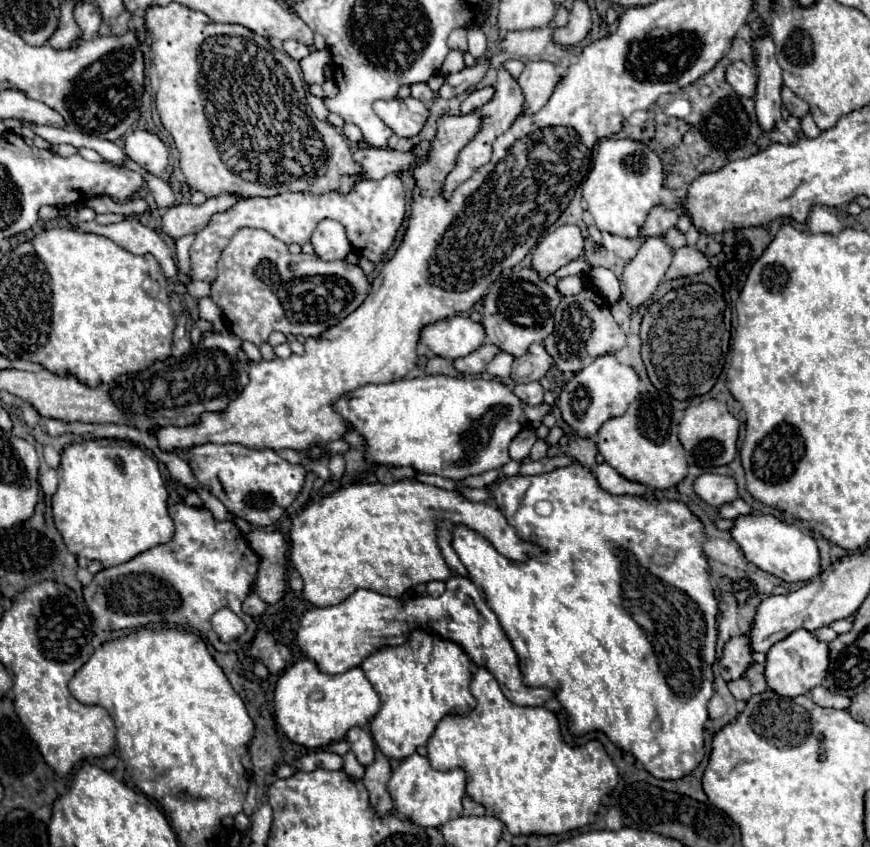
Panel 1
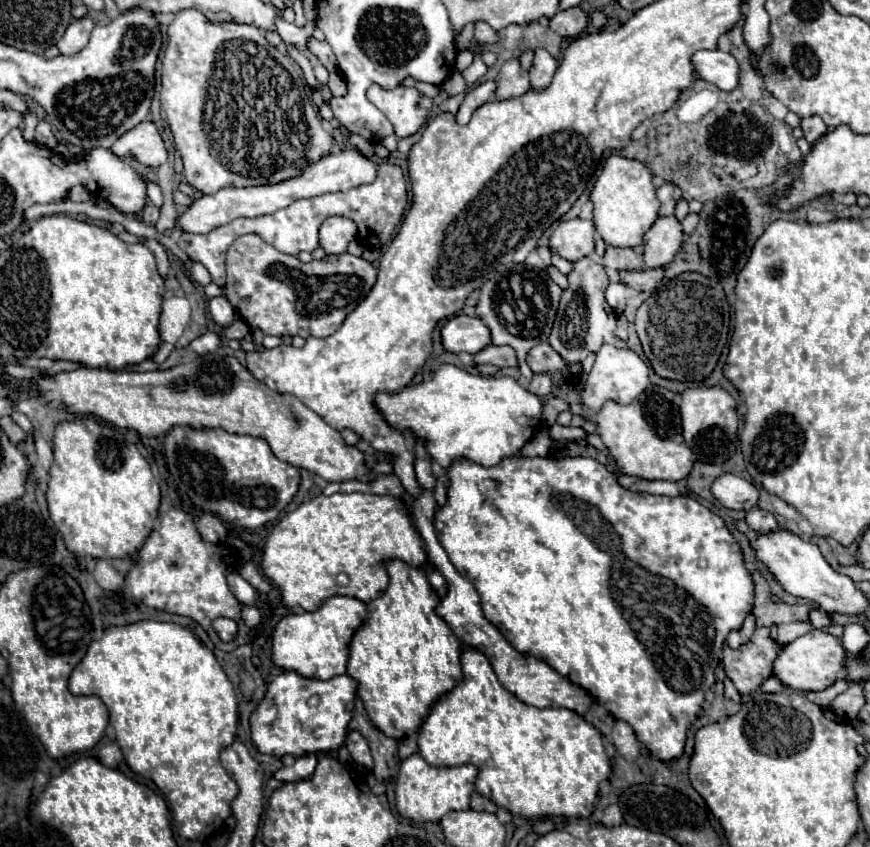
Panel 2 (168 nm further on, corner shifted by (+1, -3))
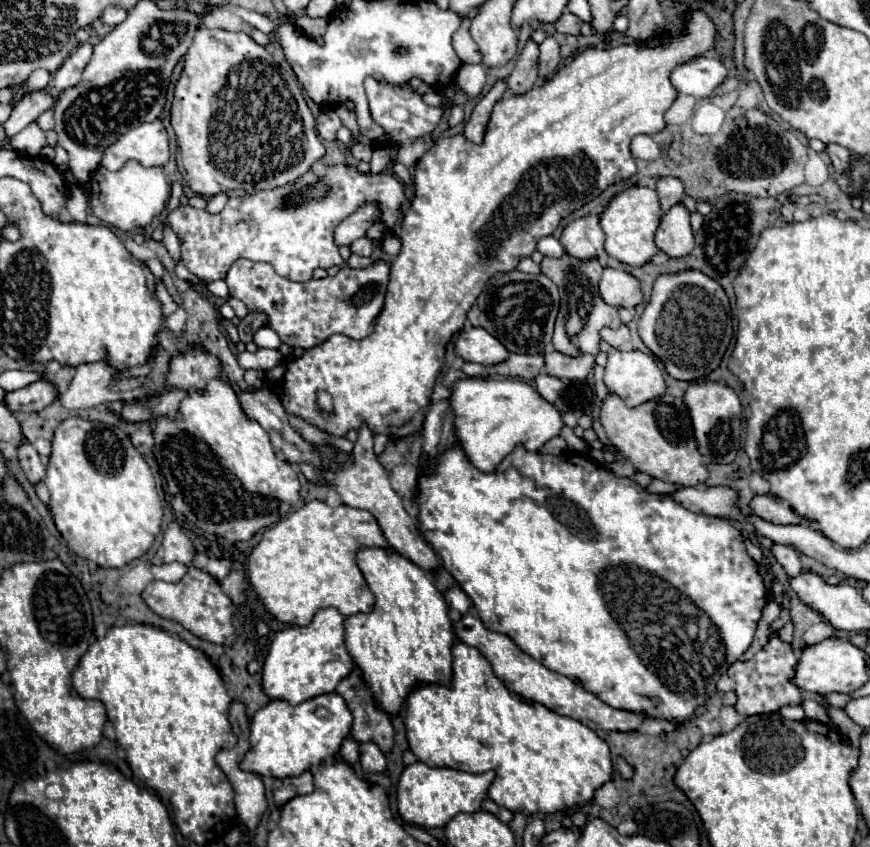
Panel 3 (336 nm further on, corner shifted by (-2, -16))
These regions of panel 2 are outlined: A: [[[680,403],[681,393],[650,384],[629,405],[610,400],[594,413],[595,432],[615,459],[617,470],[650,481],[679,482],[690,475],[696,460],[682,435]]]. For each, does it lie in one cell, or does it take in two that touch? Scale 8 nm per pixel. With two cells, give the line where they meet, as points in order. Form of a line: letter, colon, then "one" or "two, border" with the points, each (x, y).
A: one

